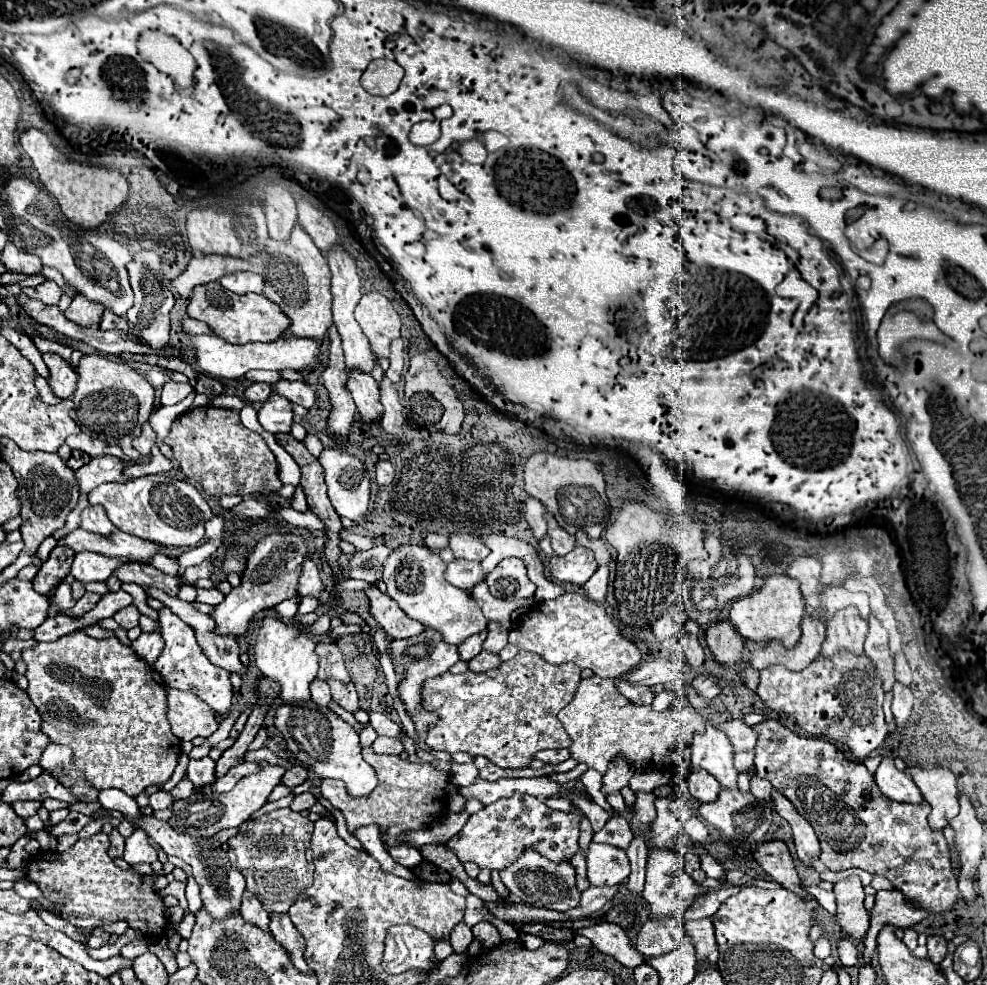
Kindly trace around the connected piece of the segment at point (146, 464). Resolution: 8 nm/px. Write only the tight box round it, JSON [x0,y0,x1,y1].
[125,447,175,479]

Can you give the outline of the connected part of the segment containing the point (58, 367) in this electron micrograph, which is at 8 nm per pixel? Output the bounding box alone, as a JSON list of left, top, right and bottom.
[43,353,77,399]

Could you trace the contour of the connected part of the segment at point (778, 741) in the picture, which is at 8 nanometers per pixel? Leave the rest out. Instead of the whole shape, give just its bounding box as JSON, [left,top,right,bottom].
[755,719,959,913]

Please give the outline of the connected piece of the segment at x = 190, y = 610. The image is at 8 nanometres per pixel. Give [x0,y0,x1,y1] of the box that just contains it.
[145,589,245,673]

